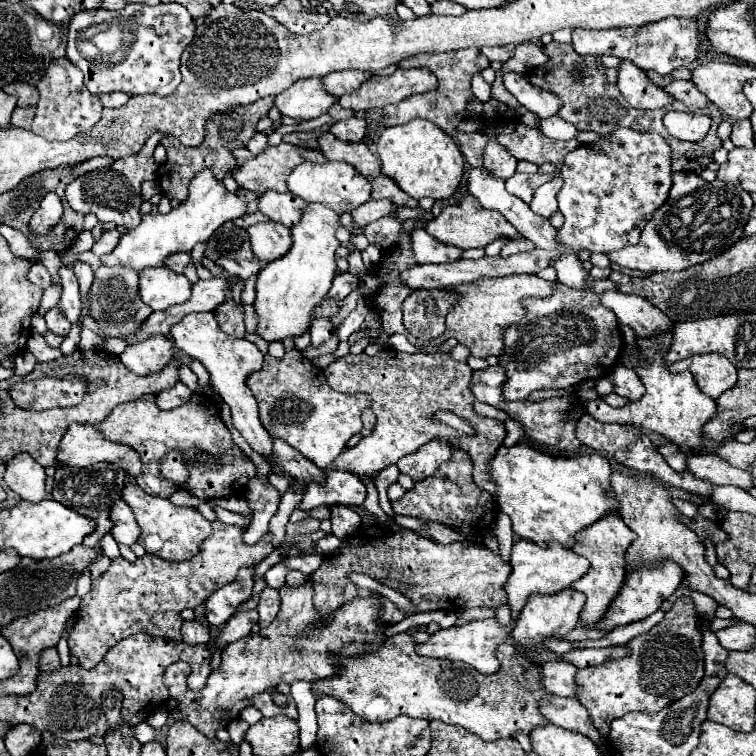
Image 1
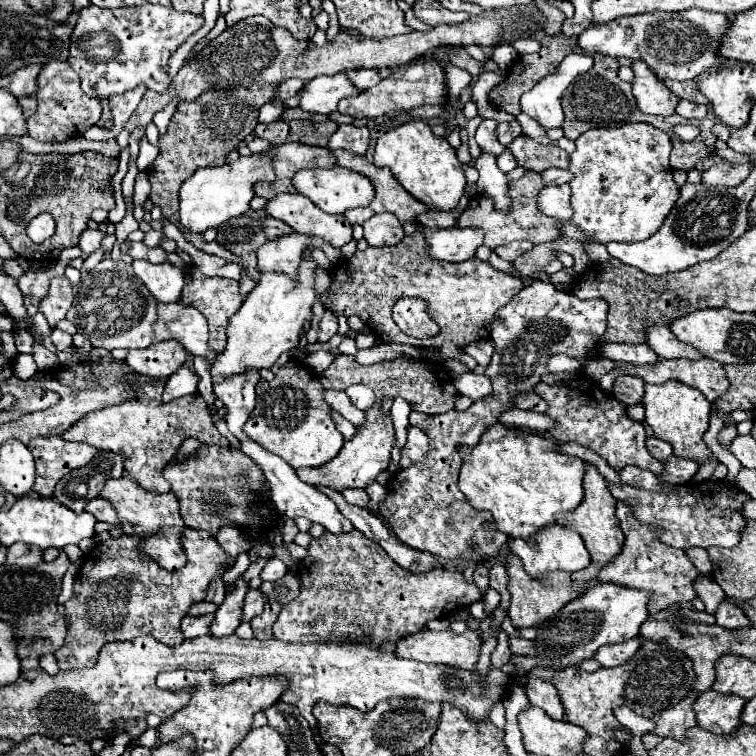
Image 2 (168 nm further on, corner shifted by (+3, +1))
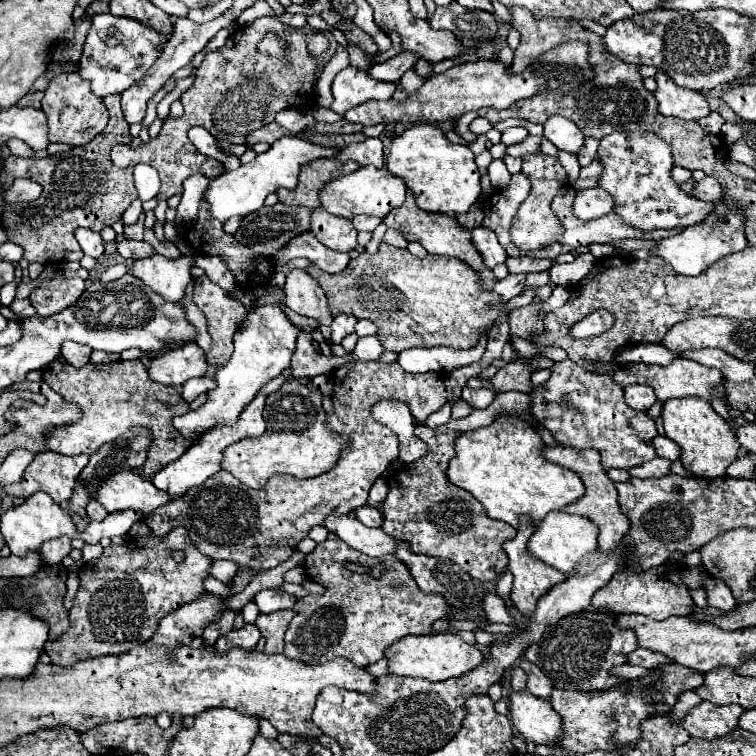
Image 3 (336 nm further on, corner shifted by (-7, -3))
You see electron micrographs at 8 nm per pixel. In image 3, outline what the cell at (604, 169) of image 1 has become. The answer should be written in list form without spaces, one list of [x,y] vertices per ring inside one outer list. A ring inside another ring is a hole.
[[[631,131],[631,133],[611,133],[599,141],[597,159],[603,165],[603,173],[599,175],[597,187],[607,191],[613,201],[613,213],[621,219],[621,223],[635,227],[643,233],[655,229],[675,229],[689,227],[711,211],[713,203],[703,203],[693,195],[685,193],[671,177],[673,171],[673,153],[671,145],[651,133],[651,131]]]

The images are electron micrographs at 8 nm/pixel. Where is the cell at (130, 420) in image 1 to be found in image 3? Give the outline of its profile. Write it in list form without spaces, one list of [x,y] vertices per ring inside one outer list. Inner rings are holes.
[[[141,359],[99,365],[87,363],[81,369],[53,361],[43,369],[43,381],[85,411],[83,419],[77,419],[67,427],[57,427],[49,433],[49,449],[61,455],[93,455],[101,445],[117,441],[123,437],[123,433],[129,433],[133,427],[141,425],[153,437],[151,445],[147,447],[147,463],[141,467],[143,475],[151,479],[157,471],[161,471],[161,467],[179,459],[189,447],[189,441],[173,427],[173,417],[189,411],[189,403],[181,399],[181,387],[169,387],[151,381]]]

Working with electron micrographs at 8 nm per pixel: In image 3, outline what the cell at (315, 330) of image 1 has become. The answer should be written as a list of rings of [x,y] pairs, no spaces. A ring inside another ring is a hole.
[[[337,315],[333,319],[333,323],[331,323],[331,341],[339,345],[345,335],[353,333],[355,323],[357,323],[357,319],[351,317],[351,315]]]

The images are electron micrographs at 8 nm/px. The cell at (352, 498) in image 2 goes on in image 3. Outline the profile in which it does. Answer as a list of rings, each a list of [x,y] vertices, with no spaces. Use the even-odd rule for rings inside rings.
[[[363,505],[363,507],[357,507],[355,511],[355,517],[359,521],[363,521],[367,527],[381,527],[381,513],[377,507],[371,507],[371,505]]]

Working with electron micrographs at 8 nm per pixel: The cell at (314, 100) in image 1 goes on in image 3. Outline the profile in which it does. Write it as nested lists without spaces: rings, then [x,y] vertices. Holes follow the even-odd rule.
[[[345,67],[333,79],[333,103],[329,109],[345,115],[345,111],[369,99],[389,99],[395,93],[395,87],[395,83],[379,83],[365,71]]]

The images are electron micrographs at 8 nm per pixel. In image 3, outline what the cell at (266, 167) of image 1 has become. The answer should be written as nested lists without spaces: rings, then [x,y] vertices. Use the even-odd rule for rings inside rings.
[[[315,159],[307,165],[301,167],[299,171],[299,185],[289,191],[289,189],[279,189],[277,197],[285,205],[305,205],[305,207],[319,207],[319,189],[323,183],[353,173],[357,171],[359,165],[355,161],[345,161],[339,163],[337,159]]]

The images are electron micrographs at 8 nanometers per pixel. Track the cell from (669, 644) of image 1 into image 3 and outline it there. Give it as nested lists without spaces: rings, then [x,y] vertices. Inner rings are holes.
[[[669,663],[669,665],[659,665],[653,671],[649,671],[641,679],[633,679],[627,683],[619,683],[615,687],[603,689],[603,691],[563,691],[563,689],[553,689],[551,693],[551,705],[553,709],[563,717],[563,727],[565,727],[565,737],[561,739],[561,747],[573,753],[591,753],[591,751],[615,751],[619,747],[635,747],[641,739],[639,723],[653,717],[653,715],[667,715],[669,709],[675,707],[677,699],[681,693],[689,689],[697,689],[703,683],[703,673]]]

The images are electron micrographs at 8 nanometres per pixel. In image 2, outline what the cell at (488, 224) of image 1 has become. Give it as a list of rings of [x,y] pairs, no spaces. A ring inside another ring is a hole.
[[[525,171],[525,175],[519,181],[513,181],[513,187],[509,187],[509,195],[513,199],[513,211],[497,211],[493,207],[493,199],[487,195],[475,195],[469,203],[469,207],[459,217],[459,227],[479,227],[485,231],[485,245],[495,249],[501,245],[507,245],[511,241],[531,241],[533,245],[555,241],[561,235],[561,221],[555,221],[553,217],[547,217],[537,207],[537,195],[545,187],[545,181],[539,173]]]

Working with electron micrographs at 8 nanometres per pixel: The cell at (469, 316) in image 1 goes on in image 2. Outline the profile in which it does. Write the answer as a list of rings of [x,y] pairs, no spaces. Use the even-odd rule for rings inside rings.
[[[417,229],[413,235],[403,237],[403,241],[399,245],[367,247],[365,251],[357,251],[351,259],[337,263],[337,267],[333,267],[333,271],[331,271],[331,285],[327,289],[333,297],[329,299],[329,303],[325,307],[329,311],[341,313],[345,317],[359,315],[363,319],[363,323],[373,331],[373,335],[383,343],[411,343],[411,345],[419,345],[419,347],[439,347],[443,343],[451,341],[463,349],[469,343],[489,337],[489,323],[491,323],[493,315],[497,313],[499,307],[509,303],[509,299],[513,295],[517,295],[523,289],[523,285],[525,283],[521,279],[499,273],[489,263],[483,263],[477,257],[473,257],[469,261],[461,261],[461,263],[441,263],[441,261],[429,259],[429,253],[425,251],[425,235],[421,235],[421,231]],[[401,297],[419,297],[427,303],[429,315],[439,325],[437,336],[428,339],[415,339],[407,337],[403,331],[399,331],[399,327],[395,327],[395,321],[391,319],[391,307]]]

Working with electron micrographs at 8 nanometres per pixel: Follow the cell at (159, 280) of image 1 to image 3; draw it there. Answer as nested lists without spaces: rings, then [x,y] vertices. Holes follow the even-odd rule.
[[[155,255],[151,259],[139,259],[133,263],[133,275],[159,293],[167,301],[181,301],[185,287],[191,283],[191,257],[179,257],[175,261]]]

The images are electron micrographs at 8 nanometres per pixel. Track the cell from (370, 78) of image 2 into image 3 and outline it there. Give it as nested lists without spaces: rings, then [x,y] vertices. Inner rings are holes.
[[[401,51],[399,55],[395,55],[393,59],[381,63],[381,65],[373,65],[367,73],[371,79],[377,79],[377,81],[385,81],[385,83],[399,83],[401,75],[415,65],[419,57],[417,55],[411,55],[409,51]]]

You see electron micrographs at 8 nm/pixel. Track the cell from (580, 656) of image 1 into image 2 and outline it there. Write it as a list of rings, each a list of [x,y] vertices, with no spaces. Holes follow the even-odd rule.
[[[635,637],[631,641],[625,641],[625,643],[619,643],[619,645],[605,645],[605,647],[601,647],[601,651],[597,651],[595,659],[603,667],[617,667],[617,665],[629,661],[639,647],[641,647],[639,637]]]

